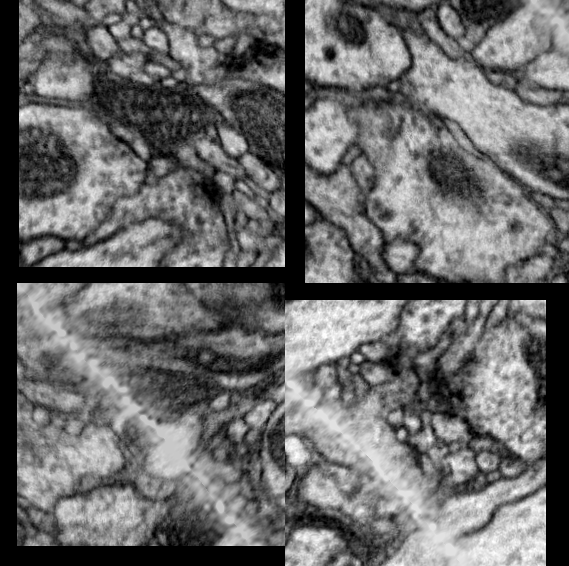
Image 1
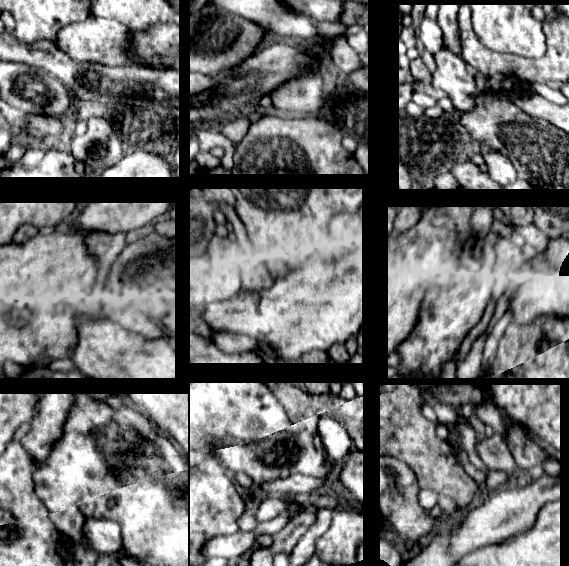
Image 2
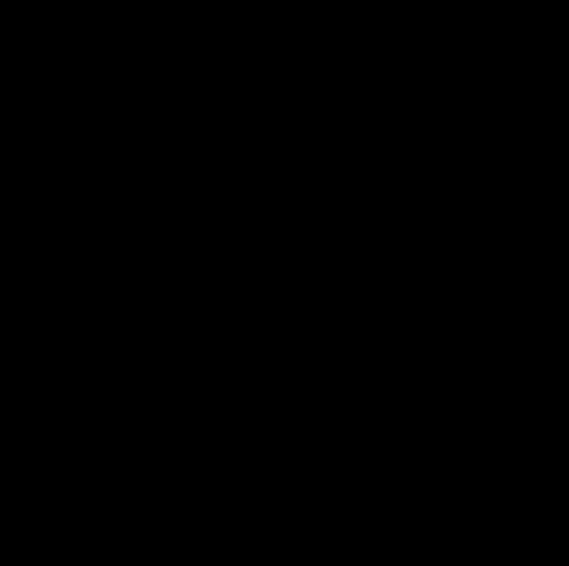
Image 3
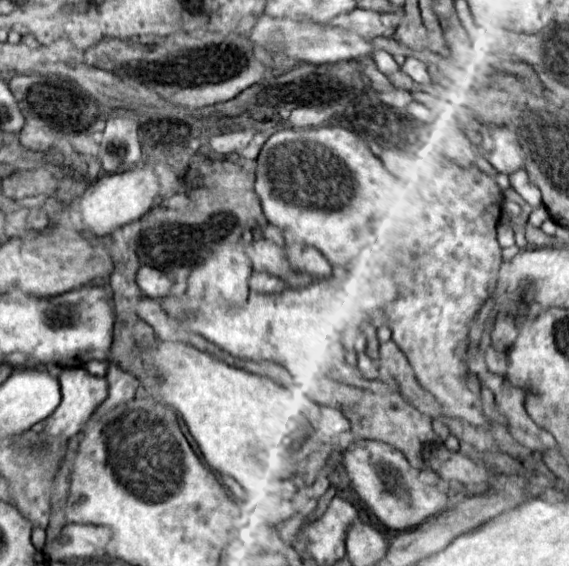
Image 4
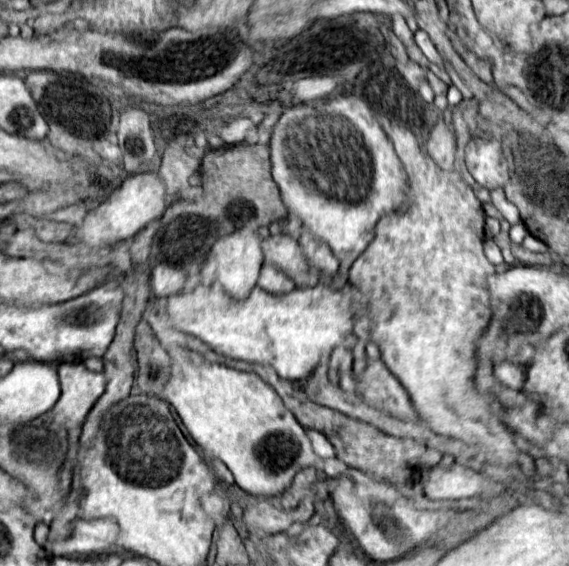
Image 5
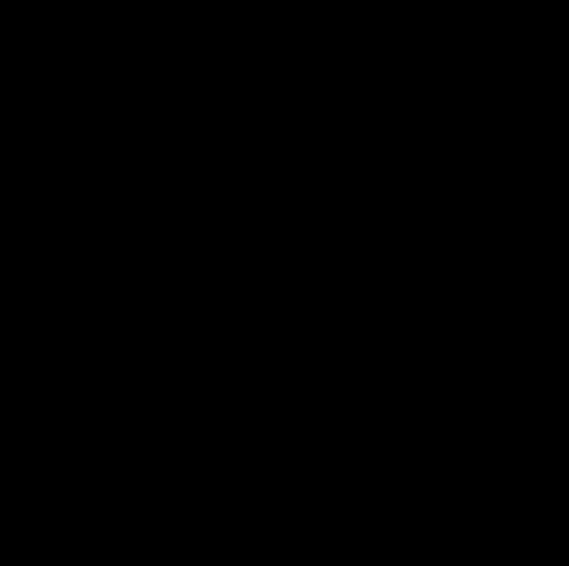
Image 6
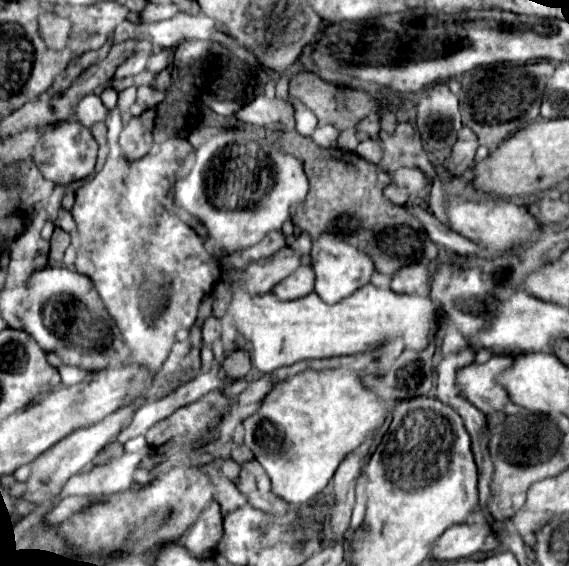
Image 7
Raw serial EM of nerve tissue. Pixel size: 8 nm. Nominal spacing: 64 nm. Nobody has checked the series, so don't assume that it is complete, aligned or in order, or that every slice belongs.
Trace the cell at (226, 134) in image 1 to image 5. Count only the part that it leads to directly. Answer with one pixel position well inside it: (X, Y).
(485, 161)

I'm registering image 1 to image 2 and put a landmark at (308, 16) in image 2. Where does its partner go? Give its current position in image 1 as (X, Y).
(67, 4)

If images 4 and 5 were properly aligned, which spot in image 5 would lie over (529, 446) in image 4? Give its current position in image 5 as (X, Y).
(532, 454)

